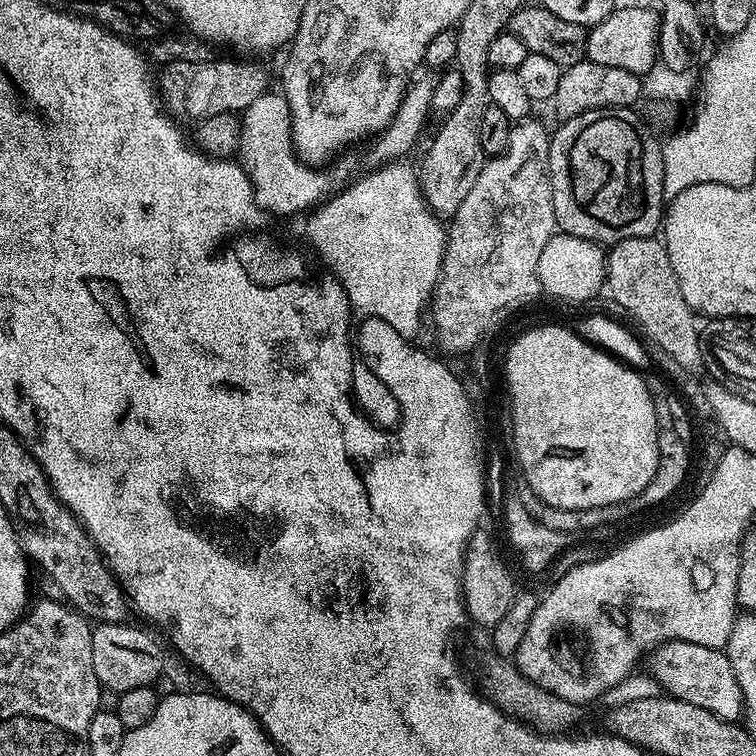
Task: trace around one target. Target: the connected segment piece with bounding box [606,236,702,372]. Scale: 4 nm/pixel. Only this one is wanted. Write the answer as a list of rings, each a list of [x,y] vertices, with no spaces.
[[[626,238],[611,245],[606,252],[606,288],[678,367],[688,372],[701,371],[702,332],[699,327],[696,329],[698,316],[682,298],[682,286],[674,278],[674,266],[670,266],[663,239]]]

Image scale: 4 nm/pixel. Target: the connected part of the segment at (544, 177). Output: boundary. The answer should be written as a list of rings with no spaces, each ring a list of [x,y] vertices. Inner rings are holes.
[[[529,118],[513,123],[512,132],[508,135],[508,145],[502,154],[485,159],[482,166],[482,174],[478,174],[478,182],[470,189],[470,194],[466,194],[466,202],[458,206],[455,216],[450,220],[450,231],[448,232],[448,245],[444,247],[444,265],[440,271],[440,280],[436,283],[436,290],[432,294],[430,301],[430,324],[440,332],[441,339],[448,348],[466,348],[476,340],[480,329],[487,324],[489,316],[497,314],[498,311],[511,309],[511,304],[524,304],[527,300],[532,300],[536,295],[541,295],[542,289],[538,278],[538,258],[542,258],[542,250],[546,247],[546,242],[557,235],[556,219],[554,218],[554,202],[552,201],[552,191],[550,190],[550,178],[548,177],[548,142],[550,139],[549,129],[544,129],[536,121],[536,118]]]

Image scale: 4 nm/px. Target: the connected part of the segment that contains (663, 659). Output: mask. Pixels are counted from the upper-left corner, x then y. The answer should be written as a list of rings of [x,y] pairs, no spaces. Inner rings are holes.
[[[675,640],[659,644],[653,652],[647,653],[647,664],[647,675],[653,676],[661,689],[675,700],[702,706],[702,710],[710,710],[710,714],[723,720],[736,722],[743,717],[742,686],[738,686],[738,678],[734,678],[734,666],[730,666],[727,651],[698,646],[698,642]]]

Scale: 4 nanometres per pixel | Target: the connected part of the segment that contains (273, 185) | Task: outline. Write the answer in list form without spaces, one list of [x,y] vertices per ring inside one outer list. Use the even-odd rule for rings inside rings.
[[[275,90],[264,92],[262,98],[250,102],[250,106],[244,109],[240,122],[238,160],[244,165],[244,173],[252,183],[256,207],[273,217],[292,216],[295,212],[307,213],[315,209],[333,195],[332,187],[336,180],[344,180],[352,172],[352,164],[348,160],[337,159],[333,172],[327,172],[327,167],[313,166],[301,160],[292,141],[290,106],[284,95]]]

